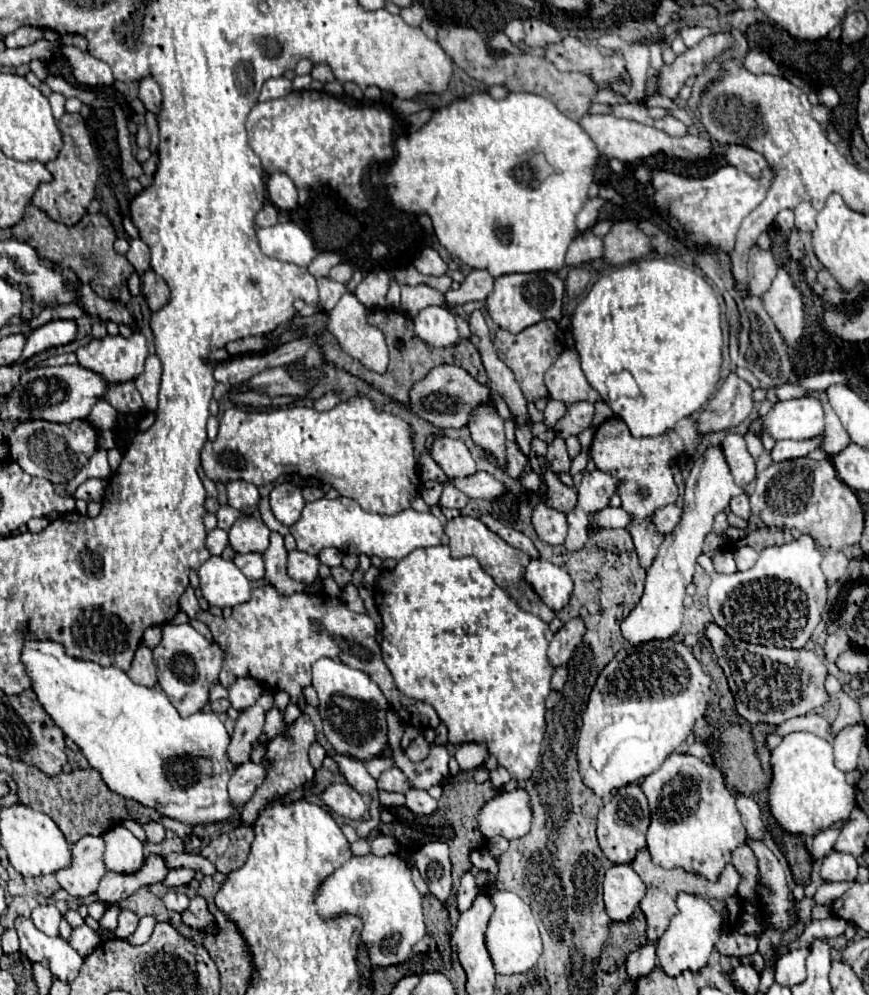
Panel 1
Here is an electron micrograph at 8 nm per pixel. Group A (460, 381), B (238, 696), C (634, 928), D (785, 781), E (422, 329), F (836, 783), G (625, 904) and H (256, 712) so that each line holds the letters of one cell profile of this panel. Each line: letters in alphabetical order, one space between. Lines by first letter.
A
B
C
D F
E
G
H

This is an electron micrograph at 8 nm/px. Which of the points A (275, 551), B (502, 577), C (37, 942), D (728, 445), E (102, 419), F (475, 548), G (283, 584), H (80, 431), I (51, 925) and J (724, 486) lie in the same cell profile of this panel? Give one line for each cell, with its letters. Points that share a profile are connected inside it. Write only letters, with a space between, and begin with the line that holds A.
A G
B F
C
D
E
H
I
J

